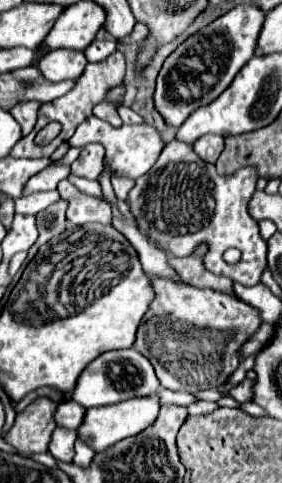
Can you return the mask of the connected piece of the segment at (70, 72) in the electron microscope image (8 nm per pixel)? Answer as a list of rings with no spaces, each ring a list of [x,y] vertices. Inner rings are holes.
[[[57,48],[51,50],[49,56],[45,56],[45,60],[39,60],[37,66],[41,68],[41,72],[45,72],[45,78],[51,82],[77,80],[87,66],[87,58],[83,50]]]

